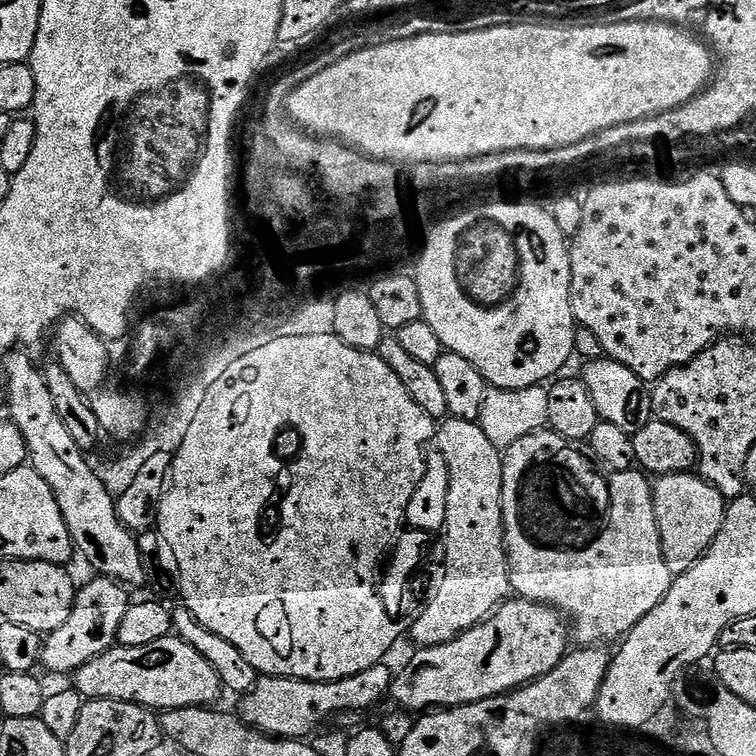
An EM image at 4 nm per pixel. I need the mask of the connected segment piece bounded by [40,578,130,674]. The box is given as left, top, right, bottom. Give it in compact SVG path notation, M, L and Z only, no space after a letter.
M92 579L96 580L90 581L85 588L83 585L77 591L70 618L66 618L66 622L62 622L58 630L47 633L40 664L52 672L74 674L79 668L86 666L90 658L98 658L98 654L110 650L117 643L118 626L121 625L122 614L126 612L130 603L130 597L127 596L129 593L125 585L117 584L115 580Z

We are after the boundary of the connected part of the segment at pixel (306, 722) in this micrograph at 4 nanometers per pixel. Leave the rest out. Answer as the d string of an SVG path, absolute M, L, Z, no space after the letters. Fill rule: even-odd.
M381 662L344 680L321 682L319 680L291 680L288 676L261 675L256 685L243 693L239 719L245 724L277 738L308 738L317 731L323 720L339 717L342 712L363 713L363 708L379 702L389 695L393 669Z

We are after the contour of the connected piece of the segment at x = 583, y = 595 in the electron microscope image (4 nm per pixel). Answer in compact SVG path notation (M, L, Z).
M541 430L534 434L526 434L526 438L518 438L514 446L510 446L504 453L504 473L502 474L502 514L504 515L504 549L508 555L508 573L510 574L510 586L512 592L519 599L533 600L539 604L549 604L565 617L572 616L571 623L574 625L574 636L580 639L579 643L584 646L600 646L604 640L619 641L628 635L630 629L670 590L673 582L670 566L666 566L666 558L662 554L662 538L658 534L658 518L654 514L654 498L652 490L653 481L643 471L629 470L626 472L613 472L604 467L595 456L584 452L579 443L562 438L558 433L551 430Z

